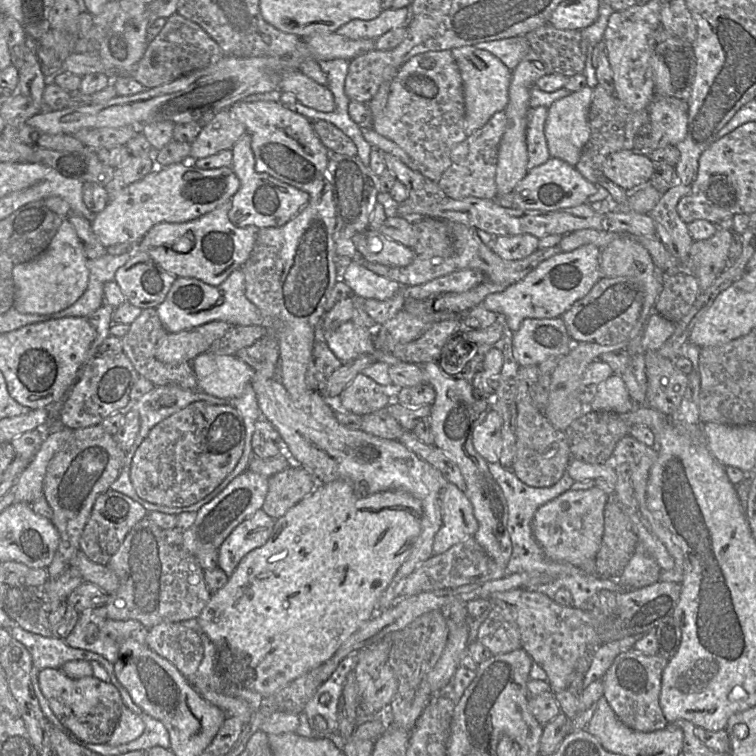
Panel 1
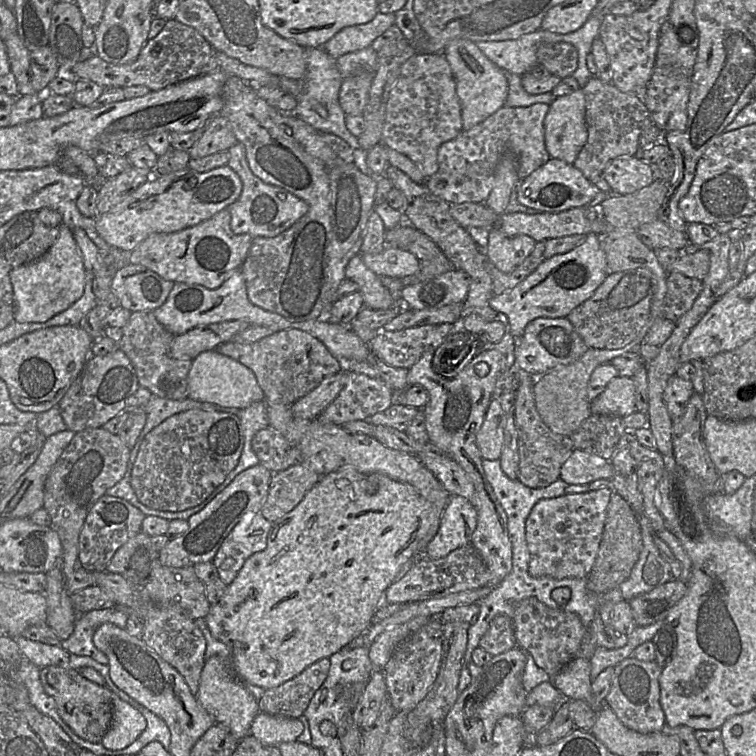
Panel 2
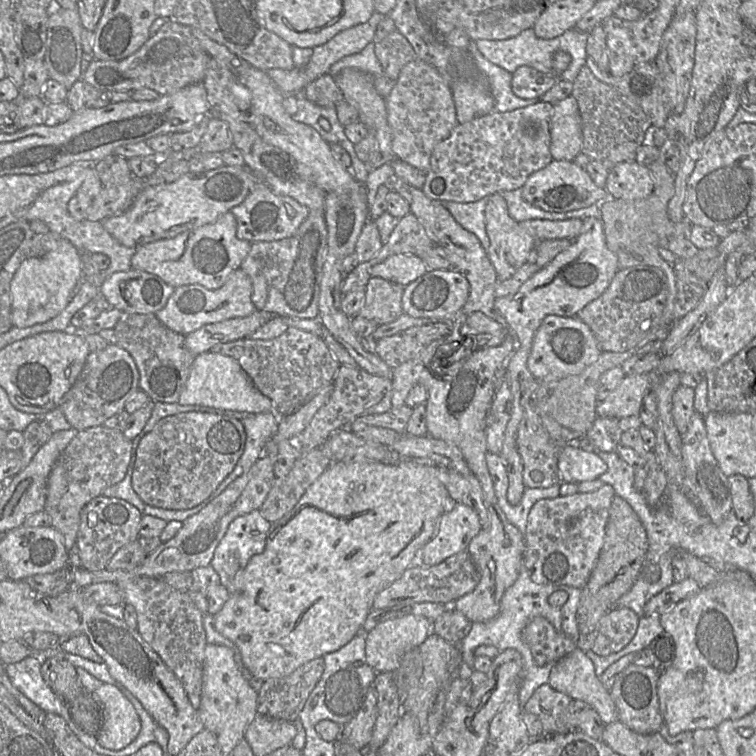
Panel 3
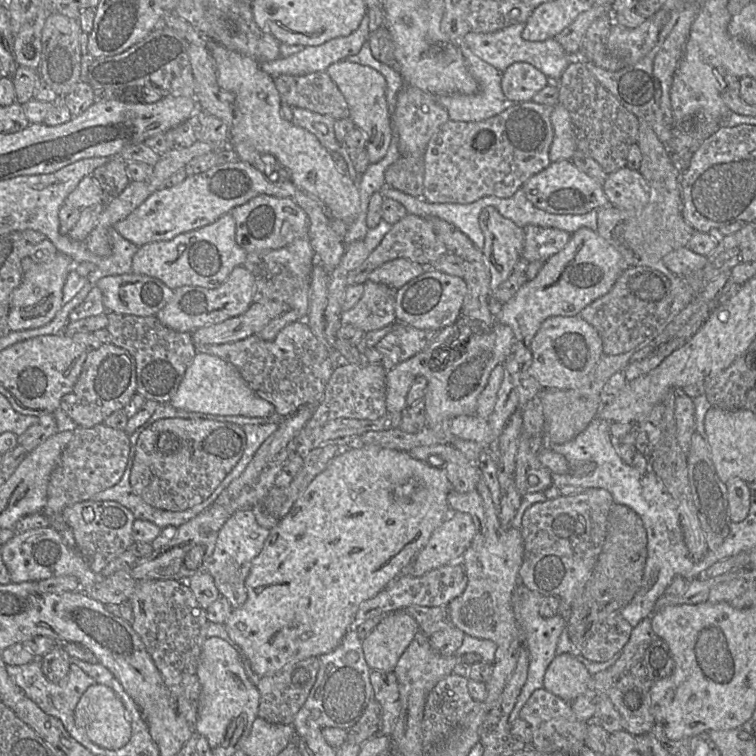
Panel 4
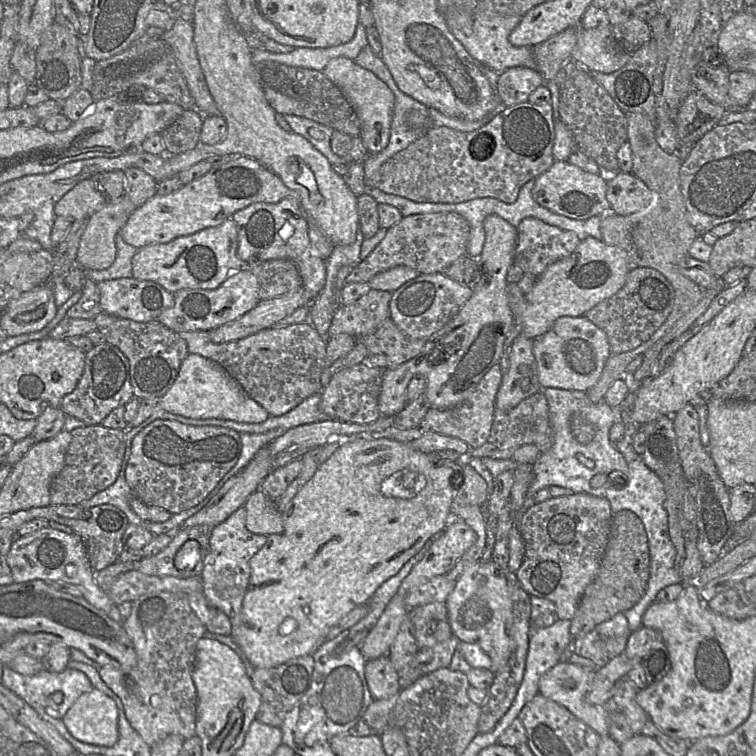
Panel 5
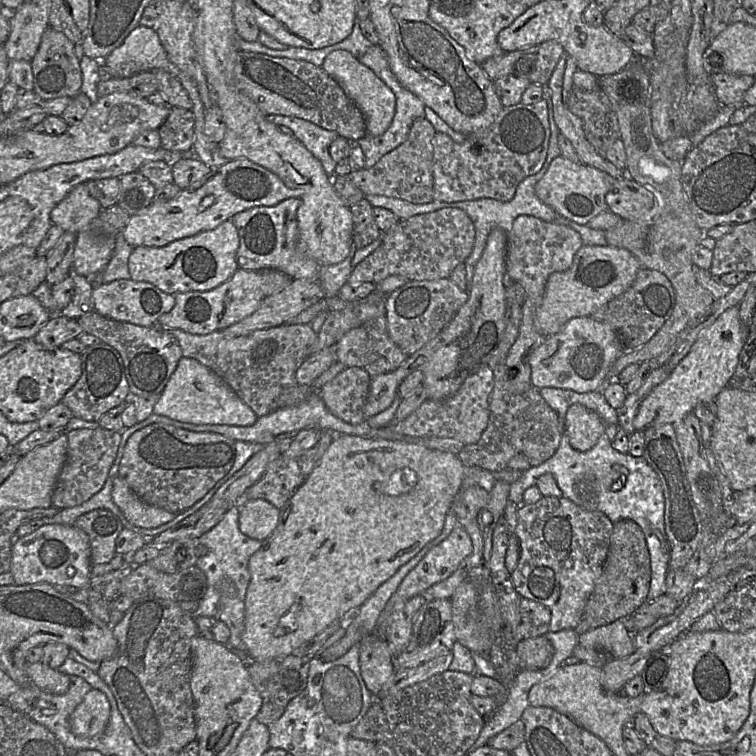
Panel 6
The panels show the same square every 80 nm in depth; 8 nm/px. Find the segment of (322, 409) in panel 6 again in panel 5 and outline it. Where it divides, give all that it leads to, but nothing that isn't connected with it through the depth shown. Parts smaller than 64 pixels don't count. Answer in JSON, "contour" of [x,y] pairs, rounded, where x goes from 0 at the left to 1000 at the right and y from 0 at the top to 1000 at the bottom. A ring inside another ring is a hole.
{"contour":[[[418,520],[405,526],[382,545],[372,550],[356,550],[345,560],[321,560],[288,553],[255,554],[255,560],[303,566],[317,574],[343,574],[365,567],[381,569],[397,562],[434,556],[438,556],[438,553],[425,542],[425,520]]]}

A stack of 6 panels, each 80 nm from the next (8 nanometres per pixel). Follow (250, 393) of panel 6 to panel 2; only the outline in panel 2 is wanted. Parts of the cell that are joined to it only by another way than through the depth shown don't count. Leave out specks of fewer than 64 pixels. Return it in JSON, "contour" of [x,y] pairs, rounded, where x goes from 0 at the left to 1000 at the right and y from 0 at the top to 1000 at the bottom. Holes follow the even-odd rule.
{"contour":[[[392,434],[370,437],[332,454],[302,451],[288,456],[284,463],[335,491],[351,521],[351,530],[376,536],[388,536],[430,499],[451,489],[448,478],[421,447]]]}

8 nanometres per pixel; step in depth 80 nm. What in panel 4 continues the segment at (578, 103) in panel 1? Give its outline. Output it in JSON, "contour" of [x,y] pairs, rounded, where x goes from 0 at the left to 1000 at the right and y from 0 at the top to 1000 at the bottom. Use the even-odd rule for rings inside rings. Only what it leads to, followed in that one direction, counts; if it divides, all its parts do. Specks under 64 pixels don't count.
{"contour":[[[742,138],[733,140],[729,163],[733,173],[726,200],[729,214],[755,212],[763,198],[762,177],[753,148]]]}

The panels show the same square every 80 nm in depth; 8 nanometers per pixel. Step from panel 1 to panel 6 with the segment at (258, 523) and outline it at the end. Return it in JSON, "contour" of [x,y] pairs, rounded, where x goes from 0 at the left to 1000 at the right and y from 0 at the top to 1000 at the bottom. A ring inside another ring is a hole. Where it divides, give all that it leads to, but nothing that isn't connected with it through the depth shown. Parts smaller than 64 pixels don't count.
{"contour":[[[319,665],[311,667],[286,696],[262,712],[259,747],[271,758],[275,778],[263,794],[255,815],[258,820],[271,815],[295,821],[304,832],[303,858],[312,860],[329,872],[320,848],[324,833],[324,791],[332,767],[328,745],[331,737],[345,725],[348,716],[333,713],[319,704],[317,677]]]}

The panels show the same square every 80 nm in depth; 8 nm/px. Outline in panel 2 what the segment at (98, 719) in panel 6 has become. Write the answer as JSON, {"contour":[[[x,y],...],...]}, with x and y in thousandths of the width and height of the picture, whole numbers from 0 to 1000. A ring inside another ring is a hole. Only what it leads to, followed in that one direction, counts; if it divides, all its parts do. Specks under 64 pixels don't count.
{"contour":[[[149,917],[149,950],[134,984],[144,992],[159,992],[175,984],[192,966],[194,955],[188,943]]]}

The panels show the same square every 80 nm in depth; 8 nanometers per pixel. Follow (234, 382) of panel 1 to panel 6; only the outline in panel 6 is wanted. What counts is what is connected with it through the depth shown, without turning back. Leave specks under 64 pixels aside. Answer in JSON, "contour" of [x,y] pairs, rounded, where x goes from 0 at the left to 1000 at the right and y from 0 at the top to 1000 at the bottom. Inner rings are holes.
{"contour":[[[241,472],[210,522],[202,546],[254,561],[332,563],[341,550],[284,493],[263,478]]]}

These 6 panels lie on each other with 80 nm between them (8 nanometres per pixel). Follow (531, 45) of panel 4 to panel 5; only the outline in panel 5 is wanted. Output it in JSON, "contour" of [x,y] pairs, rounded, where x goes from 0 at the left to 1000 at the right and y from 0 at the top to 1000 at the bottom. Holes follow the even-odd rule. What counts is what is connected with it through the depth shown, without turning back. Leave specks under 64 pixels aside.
{"contour":[[[687,21],[627,24],[623,38],[595,38],[599,48],[612,60],[622,74],[635,86],[663,97],[672,90],[692,87],[709,93],[705,61],[680,61],[673,56],[673,46],[689,26]]]}

